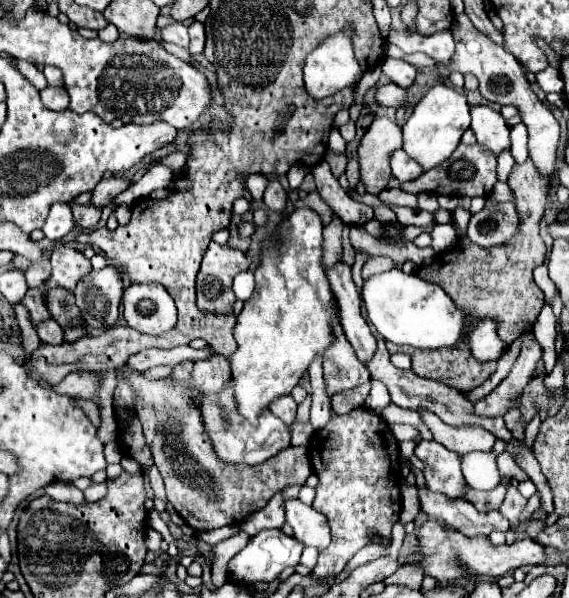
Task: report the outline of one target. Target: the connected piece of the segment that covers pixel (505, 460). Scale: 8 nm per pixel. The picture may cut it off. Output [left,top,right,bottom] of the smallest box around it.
[497,453,529,482]

